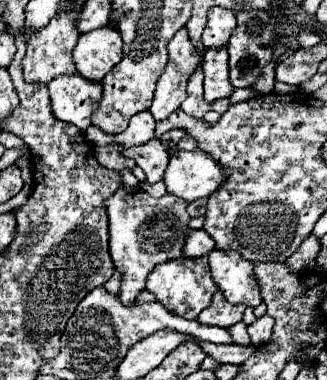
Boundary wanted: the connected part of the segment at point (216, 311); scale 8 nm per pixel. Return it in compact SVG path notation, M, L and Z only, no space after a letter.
M217 291L213 295L213 301L211 305L197 317L199 323L203 325L215 325L215 327L231 327L233 323L237 323L241 317L243 317L243 311L245 311L245 305L243 303L229 303L221 291Z

